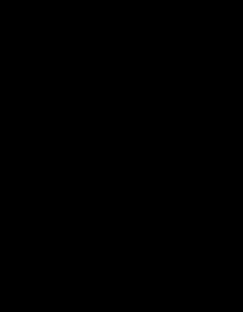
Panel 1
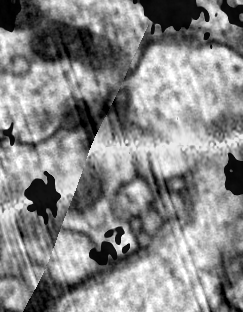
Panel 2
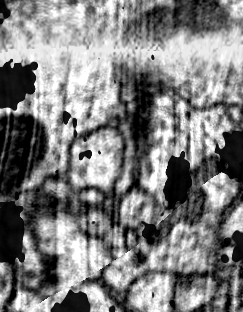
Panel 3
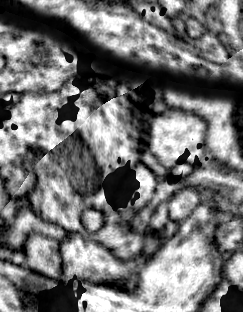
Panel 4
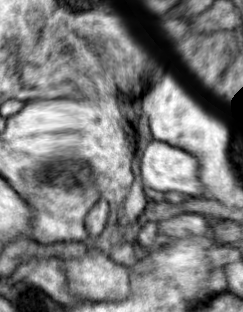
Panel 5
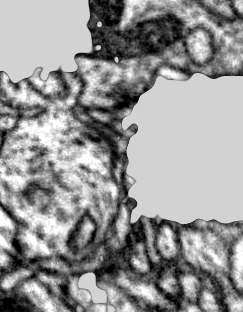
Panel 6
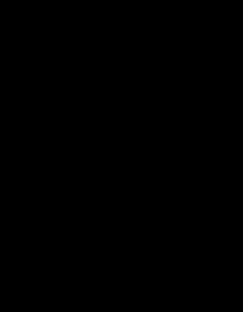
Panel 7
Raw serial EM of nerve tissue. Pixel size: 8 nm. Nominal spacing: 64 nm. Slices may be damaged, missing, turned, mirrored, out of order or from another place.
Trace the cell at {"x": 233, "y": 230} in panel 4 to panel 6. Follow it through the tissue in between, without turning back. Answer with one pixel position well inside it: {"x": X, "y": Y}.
{"x": 190, "y": 284}

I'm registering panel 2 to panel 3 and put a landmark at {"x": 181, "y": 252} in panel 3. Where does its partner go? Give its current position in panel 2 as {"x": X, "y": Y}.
{"x": 34, "y": 254}

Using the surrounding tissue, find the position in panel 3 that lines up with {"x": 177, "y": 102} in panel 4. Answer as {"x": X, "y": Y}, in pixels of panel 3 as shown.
{"x": 98, "y": 122}

